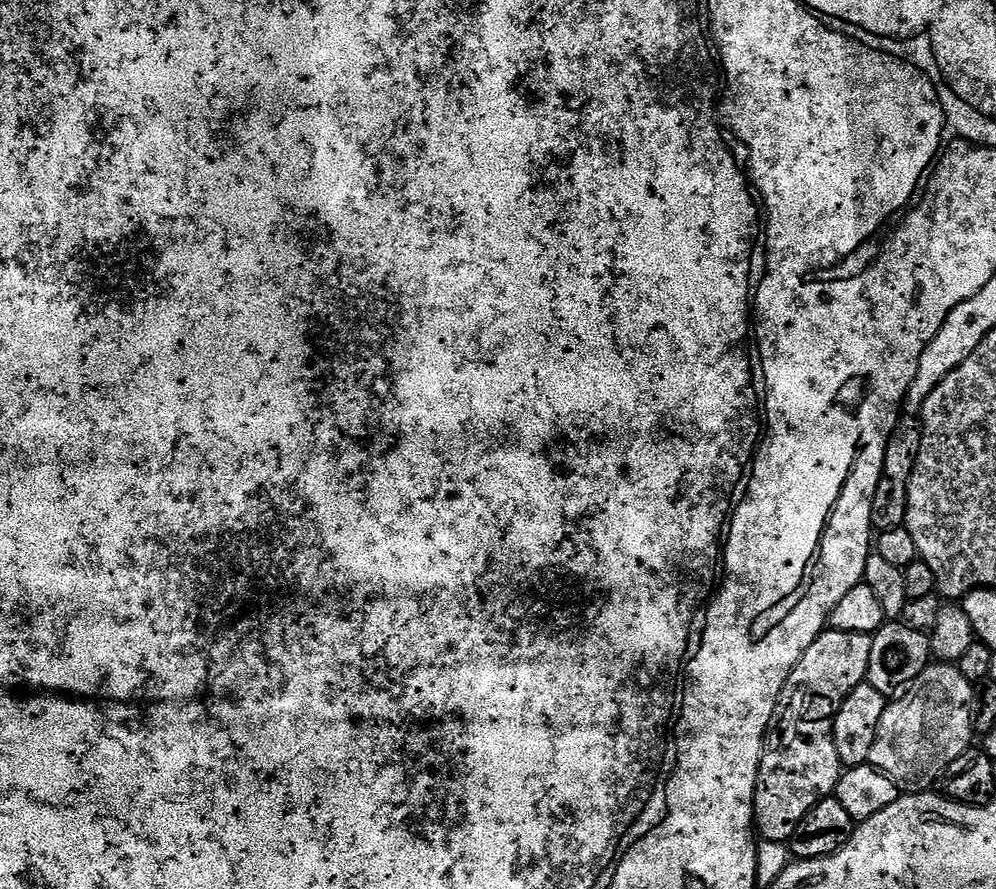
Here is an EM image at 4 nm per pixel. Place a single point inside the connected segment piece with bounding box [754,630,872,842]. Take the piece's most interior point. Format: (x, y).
(800, 767)

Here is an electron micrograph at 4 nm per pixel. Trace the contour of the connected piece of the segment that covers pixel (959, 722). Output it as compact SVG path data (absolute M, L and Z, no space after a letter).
M929 663L906 695L893 699L882 714L882 726L878 726L878 738L874 738L868 763L889 776L901 793L935 789L950 762L968 751L973 743L977 695L974 684L960 673L955 663Z

